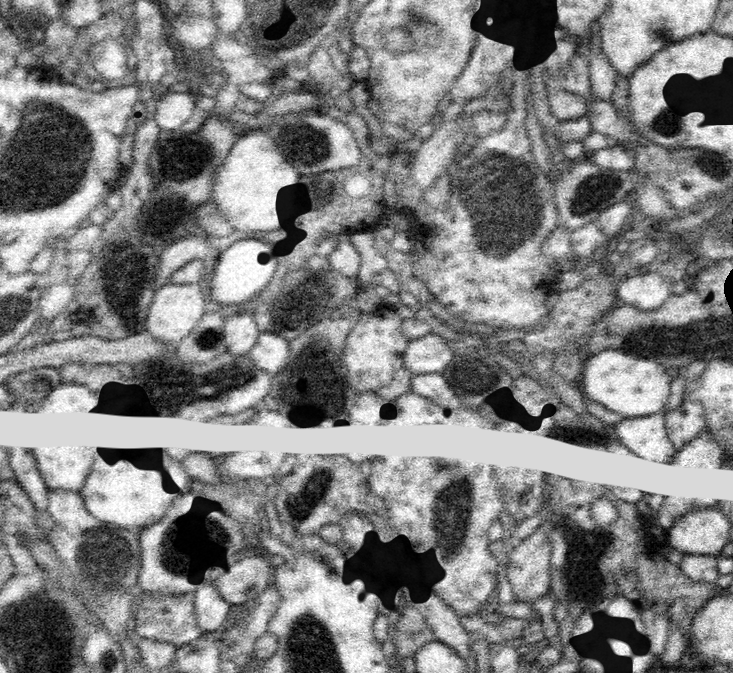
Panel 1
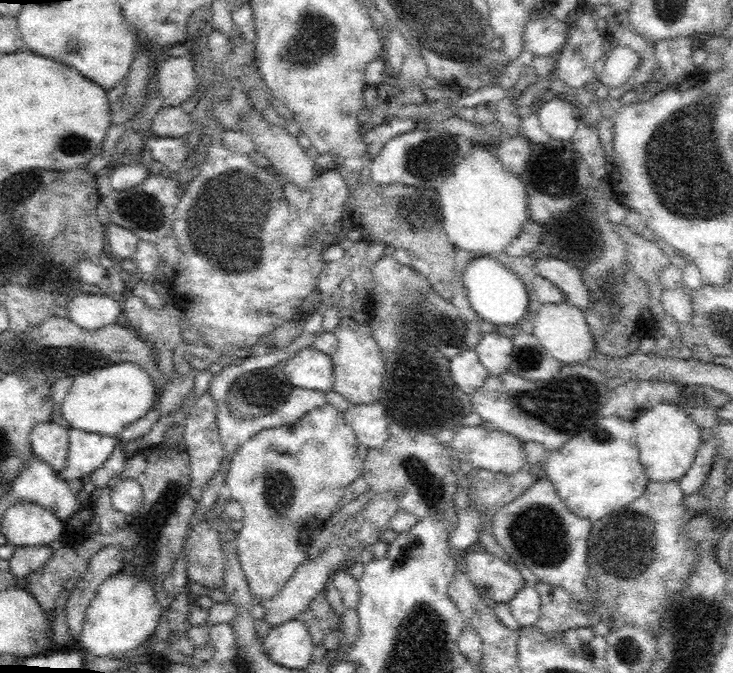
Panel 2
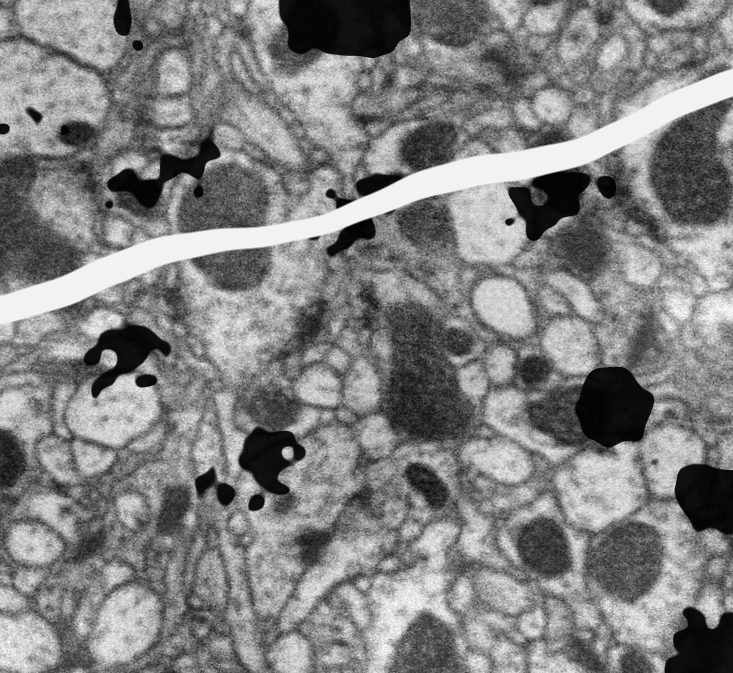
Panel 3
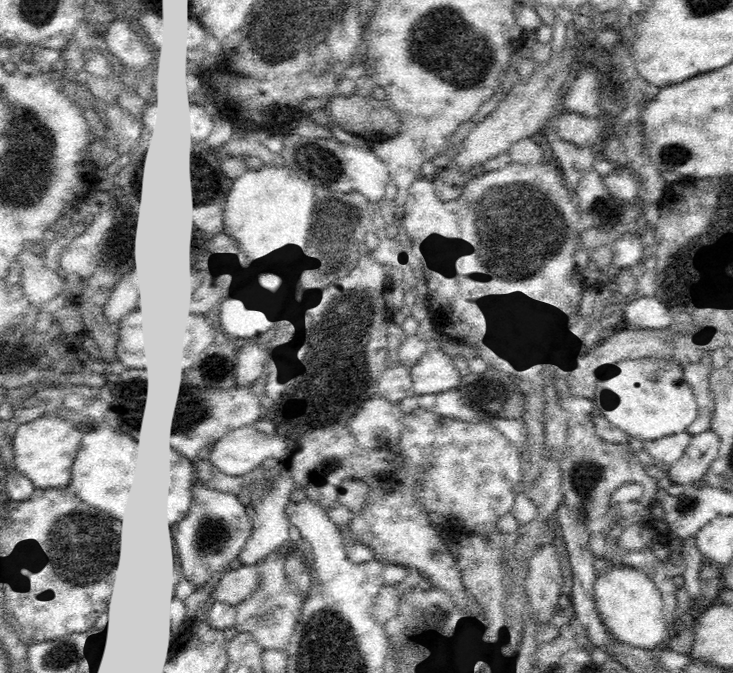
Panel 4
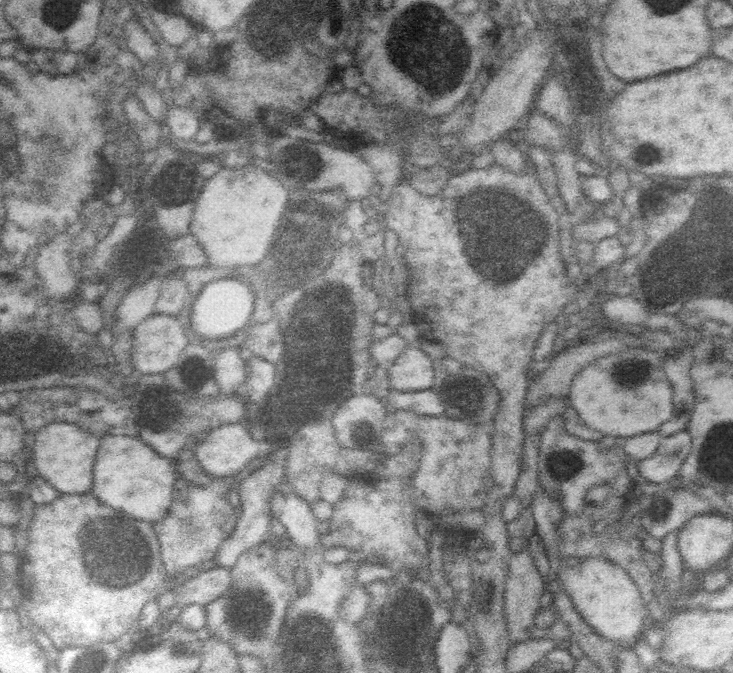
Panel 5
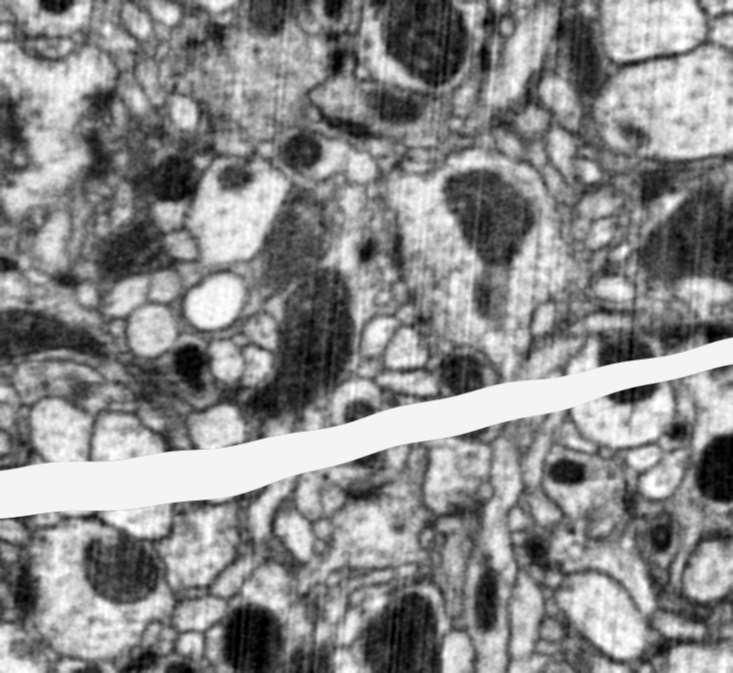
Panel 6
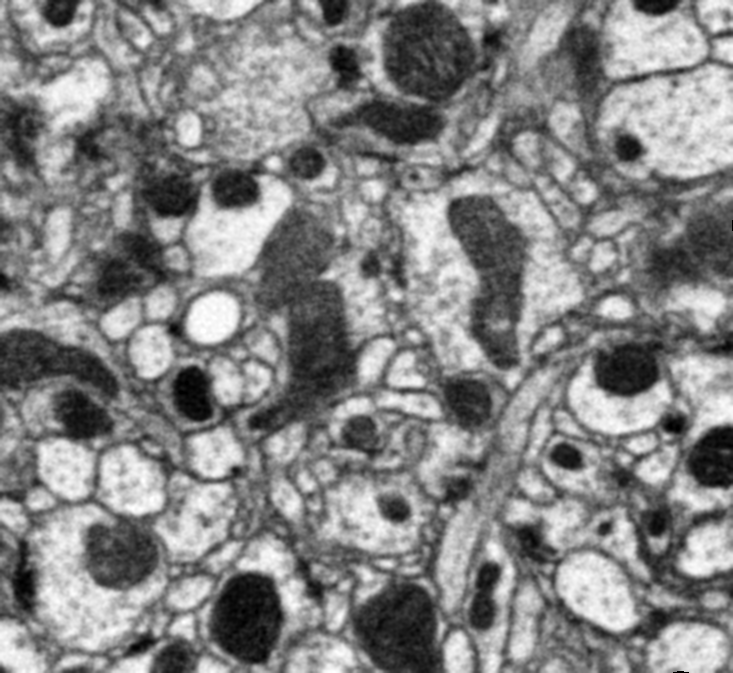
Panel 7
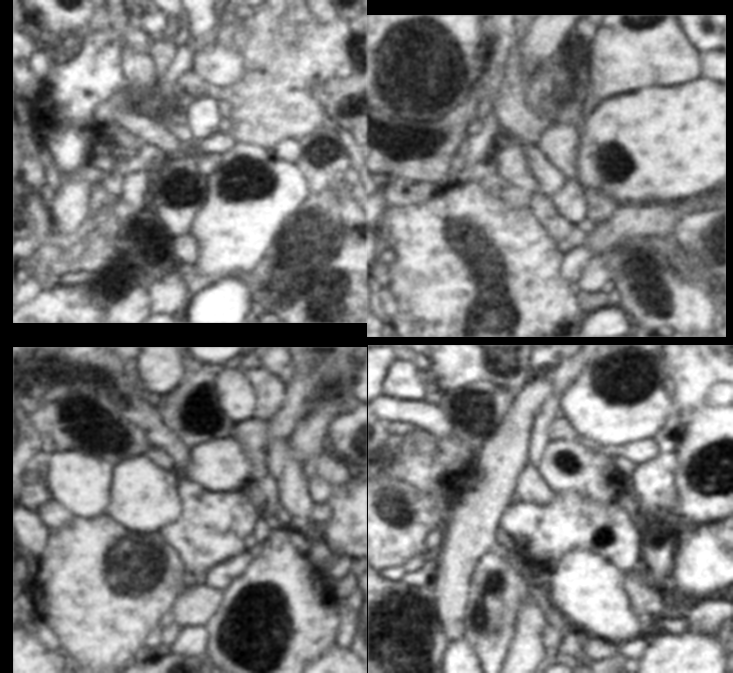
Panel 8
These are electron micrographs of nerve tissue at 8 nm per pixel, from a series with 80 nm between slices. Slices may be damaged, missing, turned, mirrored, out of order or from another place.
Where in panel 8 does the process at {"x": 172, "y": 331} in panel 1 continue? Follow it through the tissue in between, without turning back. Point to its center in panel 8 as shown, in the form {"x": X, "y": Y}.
{"x": 161, "y": 363}

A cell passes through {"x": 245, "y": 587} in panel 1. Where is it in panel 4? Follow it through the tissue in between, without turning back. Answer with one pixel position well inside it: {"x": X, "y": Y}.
{"x": 236, "y": 584}

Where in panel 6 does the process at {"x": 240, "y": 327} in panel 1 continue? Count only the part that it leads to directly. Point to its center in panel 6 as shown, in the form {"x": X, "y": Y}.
{"x": 226, "y": 362}

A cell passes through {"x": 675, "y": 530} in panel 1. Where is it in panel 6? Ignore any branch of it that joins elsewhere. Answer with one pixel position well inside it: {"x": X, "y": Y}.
{"x": 716, "y": 570}

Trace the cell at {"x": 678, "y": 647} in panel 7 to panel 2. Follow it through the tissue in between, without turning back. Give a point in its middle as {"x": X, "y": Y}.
{"x": 9, "y": 622}

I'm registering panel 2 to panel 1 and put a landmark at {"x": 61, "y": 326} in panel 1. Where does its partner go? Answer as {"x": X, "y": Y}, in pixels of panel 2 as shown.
{"x": 672, "y": 341}

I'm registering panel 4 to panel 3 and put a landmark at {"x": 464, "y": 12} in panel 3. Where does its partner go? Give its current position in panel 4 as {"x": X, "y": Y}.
{"x": 266, "y": 30}

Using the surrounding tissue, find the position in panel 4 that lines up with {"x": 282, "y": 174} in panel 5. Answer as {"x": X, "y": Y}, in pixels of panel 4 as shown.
{"x": 304, "y": 176}

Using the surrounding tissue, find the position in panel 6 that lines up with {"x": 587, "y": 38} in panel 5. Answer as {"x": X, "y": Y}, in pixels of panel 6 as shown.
{"x": 584, "y": 22}

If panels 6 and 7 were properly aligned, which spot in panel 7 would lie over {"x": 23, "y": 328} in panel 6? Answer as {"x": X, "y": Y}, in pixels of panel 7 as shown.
{"x": 27, "y": 350}

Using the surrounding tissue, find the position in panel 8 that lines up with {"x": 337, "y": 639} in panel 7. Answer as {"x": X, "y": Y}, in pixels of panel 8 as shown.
{"x": 350, "y": 649}

